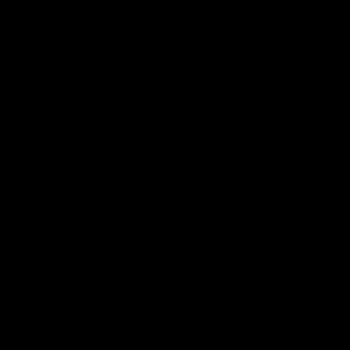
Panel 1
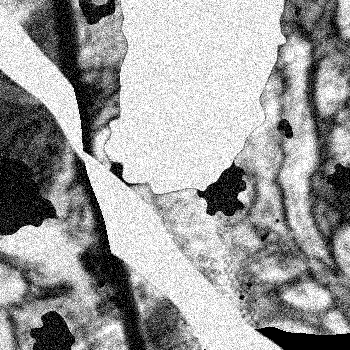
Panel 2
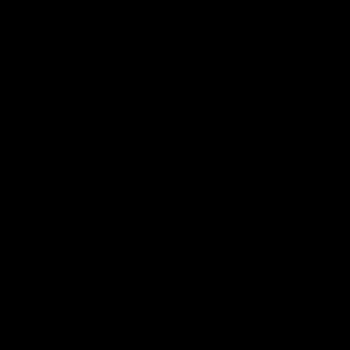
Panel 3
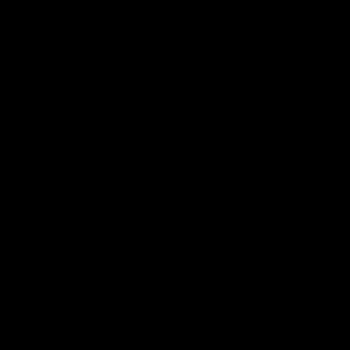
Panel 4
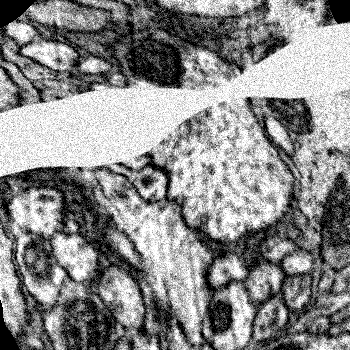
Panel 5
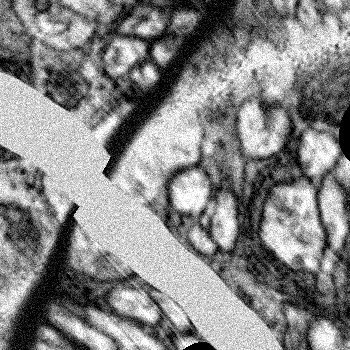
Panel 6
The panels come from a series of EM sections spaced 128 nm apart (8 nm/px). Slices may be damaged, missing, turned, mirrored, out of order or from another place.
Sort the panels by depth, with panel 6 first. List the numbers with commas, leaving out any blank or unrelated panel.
6, 5, 2

